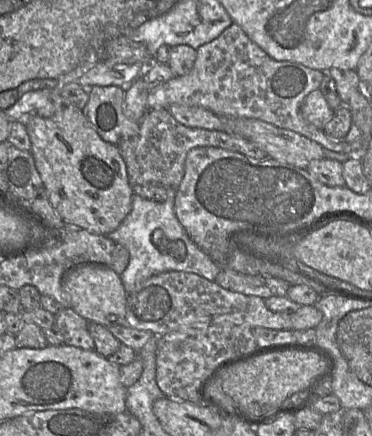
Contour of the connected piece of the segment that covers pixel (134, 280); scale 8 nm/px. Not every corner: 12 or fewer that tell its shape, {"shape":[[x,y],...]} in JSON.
{"shape":[[132,196],[106,235],[129,252],[126,293],[153,275],[220,267],[179,223],[174,199]]}

